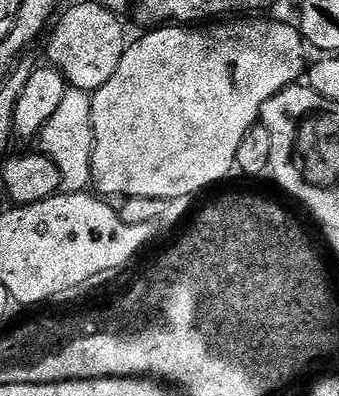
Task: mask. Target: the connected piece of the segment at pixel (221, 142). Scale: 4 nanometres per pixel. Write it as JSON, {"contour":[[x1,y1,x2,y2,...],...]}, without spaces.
{"contour":[[240,19,237,25,228,23,212,23,207,27,189,27,184,23,168,23,156,27,153,33,140,37,129,44,122,55,122,63,118,63,118,71,110,83,97,89,92,94,92,130,94,131,94,151,92,152,92,185,97,194,105,198,149,197,175,202,175,197,188,197,191,193,200,193,211,185,216,185,228,172,236,169,236,156,242,139,246,139,246,131,261,120,264,105,274,95,297,84,305,76,304,49,306,42,304,34,295,24,287,25,284,21,256,21,260,19]]}

